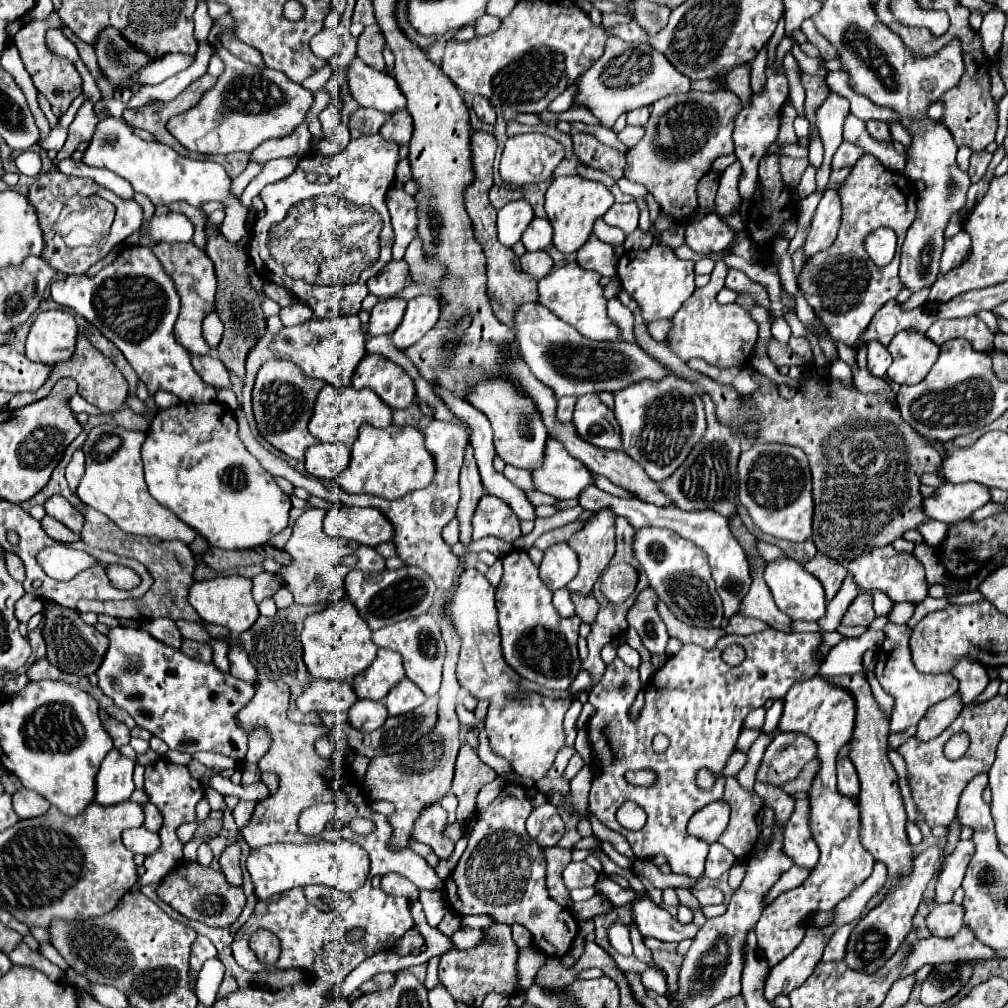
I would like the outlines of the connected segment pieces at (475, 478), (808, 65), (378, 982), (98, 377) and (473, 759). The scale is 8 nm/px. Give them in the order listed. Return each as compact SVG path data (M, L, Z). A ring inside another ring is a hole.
M467 444L465 464L461 468L461 500L459 500L459 508L457 508L457 518L461 524L459 526L461 542L471 542L471 516L473 516L481 496L483 496L483 484L479 478L479 468L477 468L471 444Z
M795 44L791 49L791 52L797 59L799 66L804 73L821 76L823 78L828 74L828 71L822 66L823 59L821 57L814 59L809 58L801 51L798 44Z
M383 972L383 974L377 974L373 976L369 982L361 984L361 992L363 994L369 994L369 992L375 992L375 990L387 990L395 984L395 974L393 972Z
M79 334L79 336L77 336L75 354L73 354L69 360L55 364L55 368L53 368L49 380L41 386L41 390L37 390L37 392L19 392L19 394L15 394L15 396L9 400L7 406L9 406L11 410L17 410L17 408L23 408L23 406L27 406L27 404L33 404L33 402L45 398L45 396L51 392L51 388L55 386L55 382L57 382L59 378L73 378L73 380L77 382L77 386L79 386L79 388L77 388L79 396L83 396L89 404L95 404L95 406L101 408L103 412L117 412L117 410L123 406L123 400L125 400L127 392L129 392L127 380L123 378L123 374L119 372L119 368L117 368L109 358L105 358L105 354L99 352L83 334Z
M463 744L459 748L459 756L455 762L455 778L451 784L451 790L459 800L457 822L465 824L471 818L477 792L485 784L493 782L495 778L497 778L497 772L493 768L489 768L487 764L483 764L479 760L477 752L469 744Z

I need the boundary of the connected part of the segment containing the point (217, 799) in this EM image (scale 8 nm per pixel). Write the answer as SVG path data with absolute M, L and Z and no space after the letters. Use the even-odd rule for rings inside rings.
M207 788L207 794L205 794L205 798L207 798L207 802L209 802L209 806L211 806L211 810L225 810L227 808L227 804L225 804L225 798L221 796L221 794L215 794L211 788Z

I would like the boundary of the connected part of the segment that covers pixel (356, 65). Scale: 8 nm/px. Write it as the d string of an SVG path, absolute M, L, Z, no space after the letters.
M355 58L349 66L349 88L353 98L365 108L395 112L407 104L407 98L403 98L393 76L363 64L359 58Z

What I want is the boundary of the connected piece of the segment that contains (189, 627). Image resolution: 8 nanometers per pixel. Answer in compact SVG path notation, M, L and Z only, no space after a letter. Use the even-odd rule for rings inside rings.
M177 620L175 622L177 628L179 628L179 632L183 638L191 638L191 640L197 640L197 642L209 642L209 634L199 626L199 624L195 624L195 622L187 622L187 620Z

